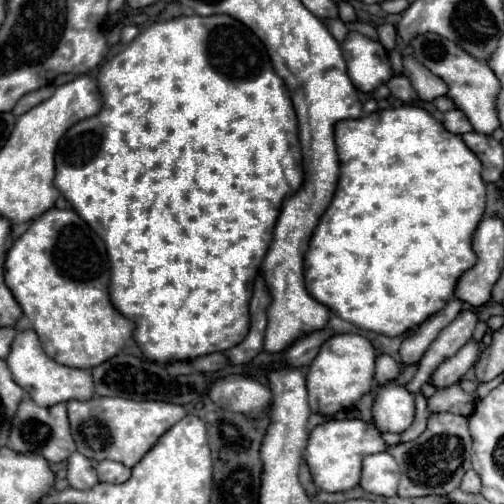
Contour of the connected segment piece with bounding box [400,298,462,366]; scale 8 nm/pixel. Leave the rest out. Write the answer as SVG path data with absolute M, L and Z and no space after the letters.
M454 298L454 300L450 300L450 304L446 304L446 308L442 312L436 312L426 322L422 322L400 346L402 364L406 364L406 366L418 364L418 360L422 358L422 354L426 352L426 348L430 346L430 342L438 336L438 332L446 324L450 324L458 316L460 308L462 308L462 302Z

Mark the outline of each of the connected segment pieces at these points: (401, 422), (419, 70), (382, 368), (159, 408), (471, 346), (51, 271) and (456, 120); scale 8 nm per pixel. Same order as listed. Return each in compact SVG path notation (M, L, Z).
M382 386L378 390L372 418L382 432L404 432L414 422L414 414L414 394L408 392L404 386Z
M410 48L404 50L404 70L402 70L402 76L406 76L418 98L420 100L426 100L426 102L434 102L436 98L440 96L446 96L448 94L448 86L442 78L434 76L428 68L422 68L422 64L418 64L418 60L414 60Z
M390 356L376 358L376 374L374 374L376 382L386 384L386 382L394 380L398 374L400 374L400 364L394 358L390 358Z
M94 396L88 402L70 402L68 420L72 426L72 436L78 452L90 460L116 460L134 468L142 456L166 434L176 422L186 416L184 406L162 404L162 402L136 402L122 398L102 398Z
M470 340L468 344L464 344L464 346L456 352L456 356L444 360L444 362L436 368L436 372L432 374L432 384L434 384L436 388L448 388L448 386L456 384L456 382L462 378L462 374L466 374L466 372L474 366L474 362L478 360L478 352L480 352L478 342L472 342L472 340Z
M50 208L32 220L8 252L4 280L40 336L42 348L58 364L94 368L116 356L134 332L134 322L110 304L110 270L102 240L70 208Z
M450 110L450 112L446 112L444 114L444 118L442 118L442 124L446 124L446 130L450 130L450 132L454 132L454 134L466 134L466 132L474 132L474 128L472 128L472 124L470 124L470 120L464 116L464 112L460 112L460 110Z

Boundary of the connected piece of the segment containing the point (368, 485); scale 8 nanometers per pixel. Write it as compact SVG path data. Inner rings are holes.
M380 452L374 456L366 456L362 466L362 480L360 486L374 494L390 498L398 490L398 464L388 452Z

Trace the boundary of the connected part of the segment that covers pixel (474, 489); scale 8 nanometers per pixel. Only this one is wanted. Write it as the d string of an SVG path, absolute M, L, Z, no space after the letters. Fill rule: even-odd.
M474 470L466 472L466 476L464 476L460 488L462 488L464 492L468 492L468 494L478 494L480 488L482 488L482 484L480 484L480 476L478 476Z

